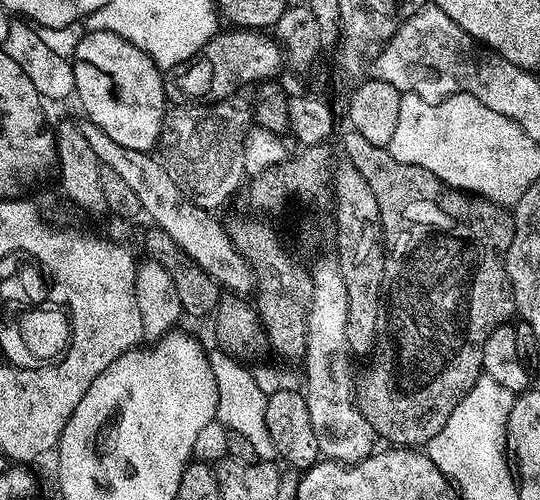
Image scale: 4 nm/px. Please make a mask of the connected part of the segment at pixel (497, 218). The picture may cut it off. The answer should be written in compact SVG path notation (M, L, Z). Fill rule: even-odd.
M347 130L347 133L344 134L343 148L347 151L346 159L362 174L369 190L373 190L373 198L377 199L377 210L381 214L383 247L386 255L385 284L390 291L392 289L396 292L395 298L388 304L386 301L385 307L382 309L381 339L378 341L377 351L374 353L374 356L376 355L375 361L372 362L371 369L364 374L363 385L360 383L355 389L355 402L359 405L363 417L369 422L369 426L373 426L376 437L383 439L384 436L388 440L386 442L388 445L425 446L430 442L427 436L419 436L419 432L411 432L411 428L415 428L415 424L407 424L407 420L403 420L403 416L395 416L395 412L403 412L403 404L407 404L407 400L411 400L411 396L419 396L419 392L427 392L427 388L431 388L431 384L455 384L455 388L459 388L459 392L469 394L469 390L473 390L477 378L484 375L485 338L489 338L489 334L493 334L493 330L497 330L503 324L508 323L512 319L511 316L514 317L516 313L515 295L508 278L506 258L507 250L515 233L514 215L492 200L485 200L482 196L461 192L457 188L448 188L436 176L429 174L429 170L421 170L409 166L405 162L392 160L390 156L385 154L384 149L375 148L373 142L361 138L361 134L357 134L353 130Z

